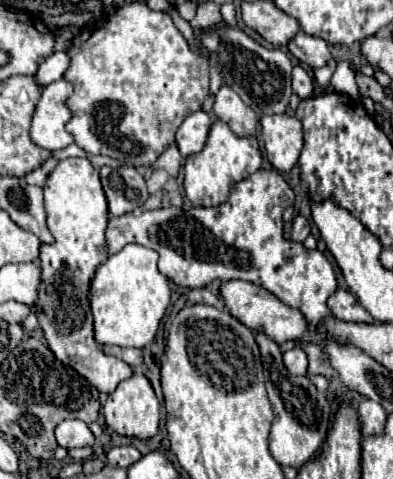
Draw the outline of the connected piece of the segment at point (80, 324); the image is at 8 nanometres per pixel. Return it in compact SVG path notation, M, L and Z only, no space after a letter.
M89 159L59 161L47 177L45 187L47 227L55 237L53 243L41 243L41 285L35 307L39 309L39 327L53 355L67 367L83 375L101 393L111 393L115 387L133 375L131 367L113 355L105 355L93 337L91 319L91 279L95 269L107 261L107 199L99 181L99 171Z

